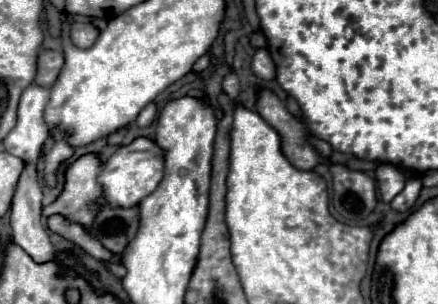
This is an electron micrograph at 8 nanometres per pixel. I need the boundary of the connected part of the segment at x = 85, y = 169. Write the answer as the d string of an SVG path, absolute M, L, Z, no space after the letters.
M86 153L78 159L74 159L64 173L64 189L58 195L58 199L54 203L50 203L44 211L44 215L62 215L66 221L76 223L80 227L86 229L86 223L90 223L90 219L94 219L94 211L100 211L100 203L98 203L98 195L102 195L102 187L98 187L98 171L102 171L104 161L96 155L96 153Z

